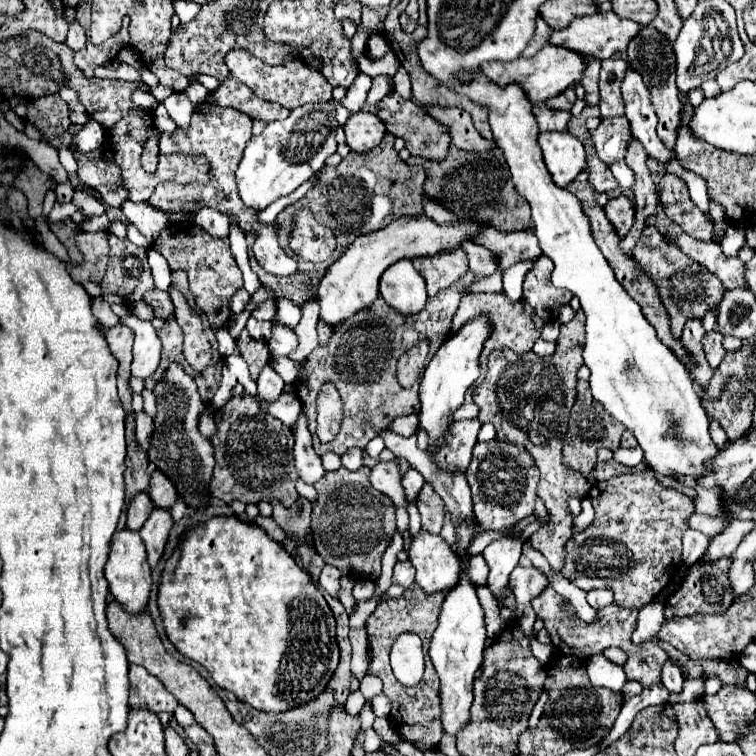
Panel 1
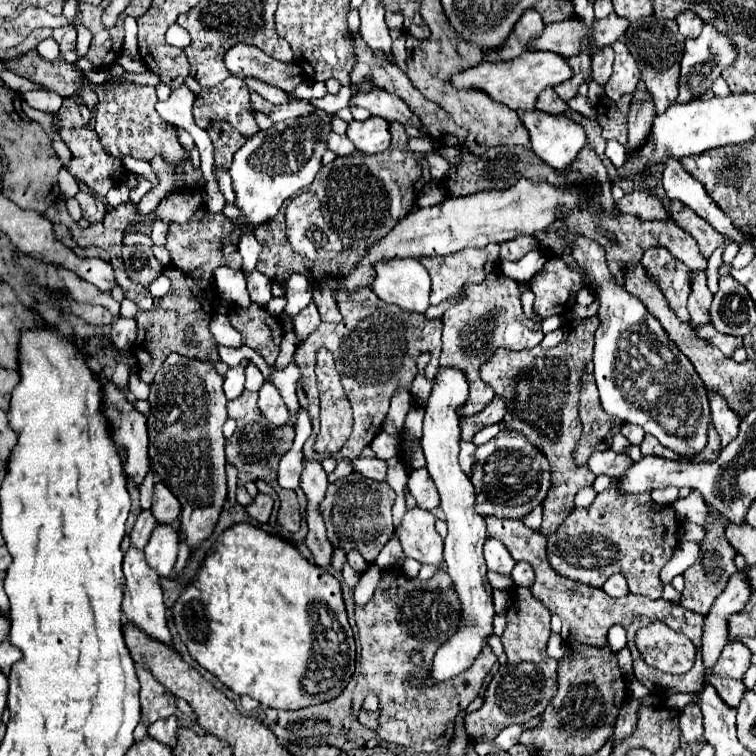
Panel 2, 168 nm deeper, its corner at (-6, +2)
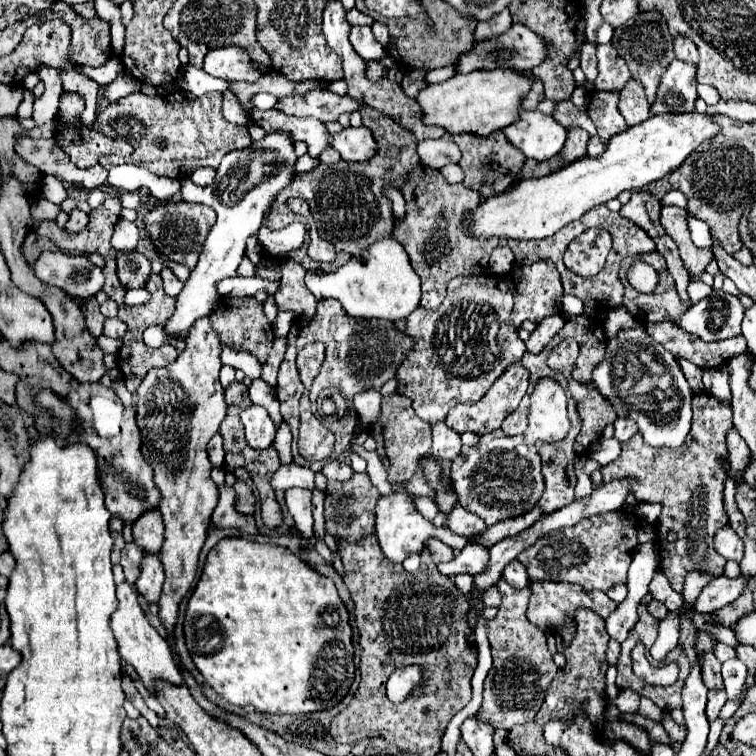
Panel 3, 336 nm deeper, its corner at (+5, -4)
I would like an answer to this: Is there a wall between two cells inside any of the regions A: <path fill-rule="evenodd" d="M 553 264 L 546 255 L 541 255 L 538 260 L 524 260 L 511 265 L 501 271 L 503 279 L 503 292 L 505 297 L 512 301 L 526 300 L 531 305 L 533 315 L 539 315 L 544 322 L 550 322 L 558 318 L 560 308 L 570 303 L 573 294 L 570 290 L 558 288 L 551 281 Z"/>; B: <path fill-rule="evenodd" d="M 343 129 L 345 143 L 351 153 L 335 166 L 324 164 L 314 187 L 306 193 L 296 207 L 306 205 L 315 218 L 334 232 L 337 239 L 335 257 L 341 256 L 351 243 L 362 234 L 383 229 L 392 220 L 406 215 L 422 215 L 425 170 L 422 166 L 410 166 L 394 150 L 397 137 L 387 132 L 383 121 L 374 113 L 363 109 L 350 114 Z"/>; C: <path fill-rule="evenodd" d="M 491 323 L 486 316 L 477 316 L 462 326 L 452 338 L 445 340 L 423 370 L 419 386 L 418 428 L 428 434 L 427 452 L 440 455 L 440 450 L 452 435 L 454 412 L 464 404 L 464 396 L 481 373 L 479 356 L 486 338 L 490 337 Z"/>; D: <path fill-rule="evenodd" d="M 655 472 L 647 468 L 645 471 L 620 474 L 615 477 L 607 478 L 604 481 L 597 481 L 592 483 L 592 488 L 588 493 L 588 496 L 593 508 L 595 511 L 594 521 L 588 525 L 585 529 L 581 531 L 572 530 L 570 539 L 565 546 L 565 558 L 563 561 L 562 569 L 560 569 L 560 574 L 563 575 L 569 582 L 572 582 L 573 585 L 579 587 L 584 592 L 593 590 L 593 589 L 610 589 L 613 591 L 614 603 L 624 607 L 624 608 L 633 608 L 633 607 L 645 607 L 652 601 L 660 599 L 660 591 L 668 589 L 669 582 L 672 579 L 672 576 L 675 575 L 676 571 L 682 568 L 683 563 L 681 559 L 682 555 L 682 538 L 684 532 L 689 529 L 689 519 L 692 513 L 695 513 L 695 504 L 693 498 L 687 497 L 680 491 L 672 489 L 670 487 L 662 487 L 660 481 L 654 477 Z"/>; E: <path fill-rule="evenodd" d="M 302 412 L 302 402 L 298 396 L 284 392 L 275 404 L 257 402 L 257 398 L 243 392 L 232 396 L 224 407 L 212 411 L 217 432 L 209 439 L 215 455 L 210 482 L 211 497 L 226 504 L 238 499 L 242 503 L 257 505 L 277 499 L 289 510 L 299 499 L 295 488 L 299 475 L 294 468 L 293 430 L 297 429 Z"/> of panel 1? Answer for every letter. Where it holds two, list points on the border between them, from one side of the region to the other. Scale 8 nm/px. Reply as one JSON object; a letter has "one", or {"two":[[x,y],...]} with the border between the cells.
{"A":{"two":[[535,260],[522,283],[523,299]]},"B":{"two":[[387,132],[370,150],[351,152]]},"C":"one","D":"one","E":{"two":[[259,402],[270,414],[287,427],[293,429]]}}

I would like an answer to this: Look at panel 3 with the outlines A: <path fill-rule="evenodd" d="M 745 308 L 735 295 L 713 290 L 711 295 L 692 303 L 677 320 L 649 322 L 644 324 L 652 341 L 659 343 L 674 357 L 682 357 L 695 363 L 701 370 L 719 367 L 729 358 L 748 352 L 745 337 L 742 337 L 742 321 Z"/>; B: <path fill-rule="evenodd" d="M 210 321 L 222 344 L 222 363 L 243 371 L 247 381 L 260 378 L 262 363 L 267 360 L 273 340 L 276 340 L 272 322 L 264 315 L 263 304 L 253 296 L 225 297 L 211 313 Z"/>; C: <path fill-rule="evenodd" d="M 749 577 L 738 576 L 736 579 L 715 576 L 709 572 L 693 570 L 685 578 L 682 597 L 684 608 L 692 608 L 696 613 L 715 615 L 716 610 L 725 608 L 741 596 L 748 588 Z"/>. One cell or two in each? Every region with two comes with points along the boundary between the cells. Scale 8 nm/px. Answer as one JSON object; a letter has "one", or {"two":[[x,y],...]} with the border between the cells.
{"A":{"two":[[666,321],[698,336],[706,342],[723,340],[737,335],[741,336]]},"B":{"two":[[222,346],[225,345],[238,351],[250,352],[261,363]]},"C":{"two":[[716,577],[700,591],[692,603],[692,607]]}}

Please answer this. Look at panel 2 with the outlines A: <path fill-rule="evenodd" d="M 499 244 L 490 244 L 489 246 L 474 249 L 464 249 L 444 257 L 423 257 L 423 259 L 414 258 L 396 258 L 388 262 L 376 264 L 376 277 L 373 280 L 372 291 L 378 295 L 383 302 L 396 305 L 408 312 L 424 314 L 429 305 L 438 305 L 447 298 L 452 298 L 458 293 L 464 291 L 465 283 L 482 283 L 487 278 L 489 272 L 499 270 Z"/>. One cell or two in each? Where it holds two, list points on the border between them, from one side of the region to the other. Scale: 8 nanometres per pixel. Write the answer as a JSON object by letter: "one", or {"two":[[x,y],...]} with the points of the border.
{"A":{"two":[[420,260],[419,262],[427,271],[430,279],[428,300],[431,303]]}}

